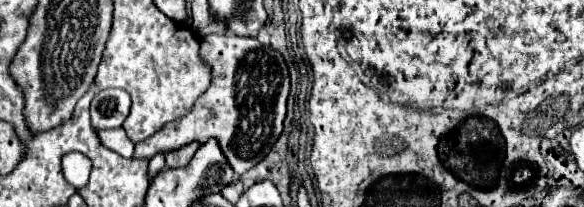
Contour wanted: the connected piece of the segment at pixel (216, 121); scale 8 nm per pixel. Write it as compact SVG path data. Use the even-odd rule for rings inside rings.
M211 34L201 38L201 56L211 66L211 86L195 102L189 116L183 116L151 138L135 146L135 158L151 160L155 154L179 150L191 142L207 142L215 138L235 174L243 174L259 164L275 146L283 132L289 96L289 70L281 52L263 46L257 38L241 38L235 34Z

